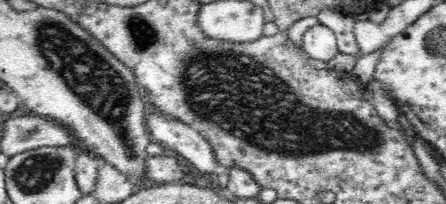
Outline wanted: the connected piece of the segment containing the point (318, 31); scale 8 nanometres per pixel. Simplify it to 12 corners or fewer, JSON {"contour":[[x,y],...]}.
{"contour":[[322,24],[304,33],[303,50],[318,60],[339,51],[335,32]]}

